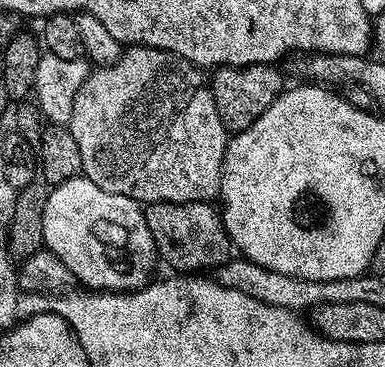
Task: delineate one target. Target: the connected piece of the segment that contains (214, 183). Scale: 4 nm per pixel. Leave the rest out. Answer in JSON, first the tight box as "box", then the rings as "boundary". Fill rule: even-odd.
{"box":[68,45,228,205],"boundary":[[[130,45],[123,50],[122,55],[112,65],[91,70],[90,75],[80,85],[79,92],[75,95],[75,104],[68,126],[72,137],[76,137],[76,146],[80,148],[81,174],[85,178],[91,179],[96,185],[100,185],[100,189],[104,189],[108,193],[136,199],[143,205],[151,203],[210,203],[219,198],[218,190],[220,189],[222,162],[226,152],[228,132],[216,109],[216,101],[210,92],[210,84],[203,68],[188,62],[176,53],[155,47]]]}

